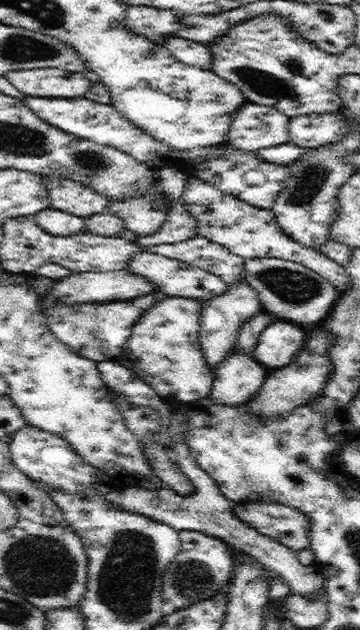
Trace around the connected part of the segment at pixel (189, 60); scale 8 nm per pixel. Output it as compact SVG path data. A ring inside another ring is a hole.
M170 38L167 48L172 50L176 58L190 66L214 70L215 54L206 44L189 41L186 38Z

